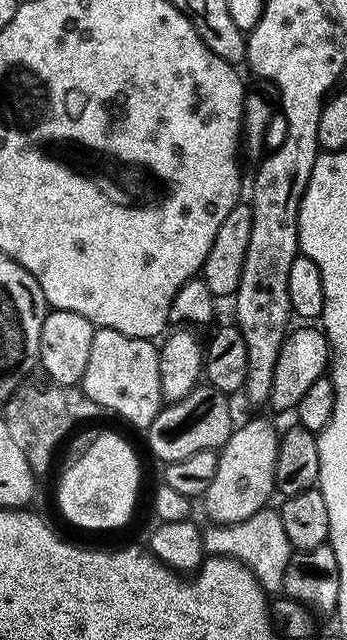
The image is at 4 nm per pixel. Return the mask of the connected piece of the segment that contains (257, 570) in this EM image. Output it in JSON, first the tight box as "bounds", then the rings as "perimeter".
{"bounds":[203,510,293,594],"perimeter":[[[264,510],[236,524],[215,524],[203,528],[203,551],[211,556],[230,556],[239,561],[259,580],[259,585],[268,594],[283,591],[285,570],[289,566],[293,549],[285,538],[285,526],[281,526],[278,511]]]}

